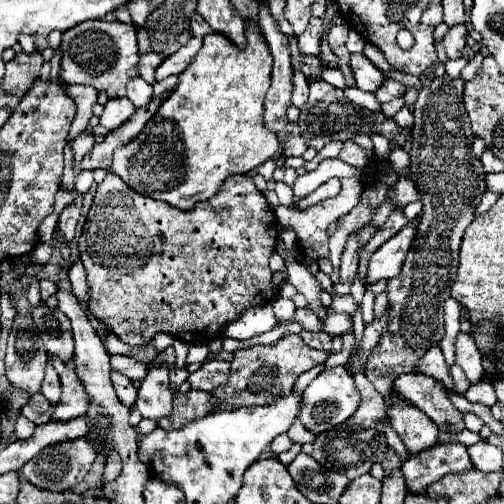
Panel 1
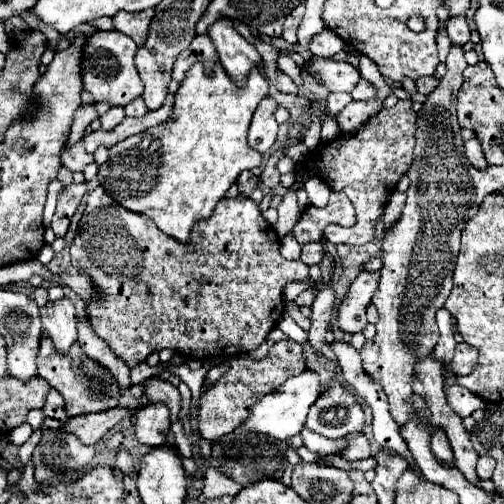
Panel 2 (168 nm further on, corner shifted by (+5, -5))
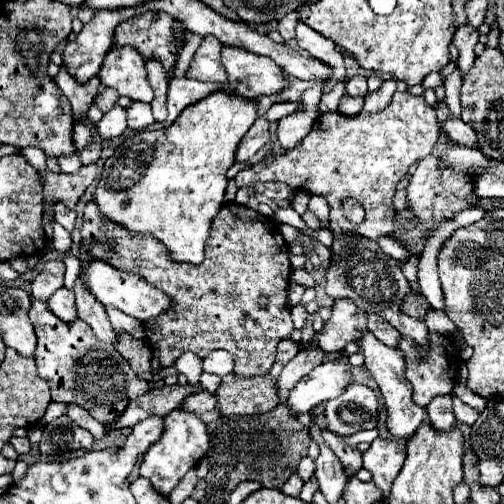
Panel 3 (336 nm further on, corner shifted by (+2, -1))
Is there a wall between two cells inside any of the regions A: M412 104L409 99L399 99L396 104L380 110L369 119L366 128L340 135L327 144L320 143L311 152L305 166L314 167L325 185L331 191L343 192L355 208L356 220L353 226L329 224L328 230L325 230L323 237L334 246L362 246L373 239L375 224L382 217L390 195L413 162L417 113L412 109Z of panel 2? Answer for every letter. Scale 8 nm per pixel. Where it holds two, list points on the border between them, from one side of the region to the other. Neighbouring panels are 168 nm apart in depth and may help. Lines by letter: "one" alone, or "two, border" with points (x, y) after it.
A: one

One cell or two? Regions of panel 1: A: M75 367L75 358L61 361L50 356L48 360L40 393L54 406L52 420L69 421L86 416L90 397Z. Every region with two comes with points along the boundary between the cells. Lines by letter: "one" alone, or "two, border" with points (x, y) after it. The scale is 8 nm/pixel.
A: two, border (50, 360), (58, 374), (61, 385), (60, 396), (55, 406)

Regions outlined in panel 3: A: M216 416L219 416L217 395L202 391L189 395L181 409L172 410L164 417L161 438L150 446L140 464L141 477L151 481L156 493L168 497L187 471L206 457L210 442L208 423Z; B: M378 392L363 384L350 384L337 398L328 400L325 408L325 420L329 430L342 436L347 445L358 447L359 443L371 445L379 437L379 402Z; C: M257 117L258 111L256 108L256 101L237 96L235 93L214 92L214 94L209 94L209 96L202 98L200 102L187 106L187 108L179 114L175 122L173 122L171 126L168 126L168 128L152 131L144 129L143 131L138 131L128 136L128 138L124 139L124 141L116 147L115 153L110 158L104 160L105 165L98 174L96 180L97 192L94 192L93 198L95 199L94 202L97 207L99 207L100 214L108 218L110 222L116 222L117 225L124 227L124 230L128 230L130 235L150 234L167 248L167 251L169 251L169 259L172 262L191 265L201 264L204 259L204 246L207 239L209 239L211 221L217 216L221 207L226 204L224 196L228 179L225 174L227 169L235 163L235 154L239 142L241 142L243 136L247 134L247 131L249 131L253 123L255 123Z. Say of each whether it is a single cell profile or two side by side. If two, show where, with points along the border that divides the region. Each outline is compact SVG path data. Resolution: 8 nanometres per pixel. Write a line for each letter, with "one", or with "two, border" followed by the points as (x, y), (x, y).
A: two, border (181, 409), (198, 414), (207, 423)
B: two, border (377, 428), (356, 431), (343, 438)
C: one

